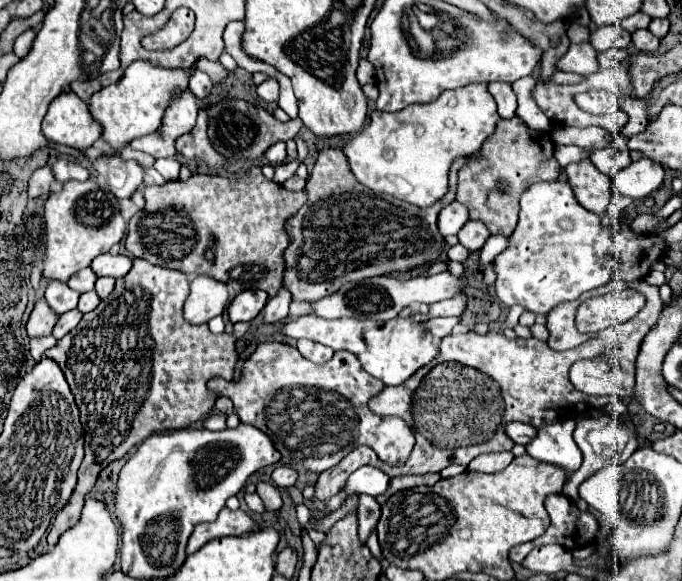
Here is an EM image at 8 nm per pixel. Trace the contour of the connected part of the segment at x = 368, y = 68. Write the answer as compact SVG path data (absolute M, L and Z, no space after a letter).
M360 59L360 65L358 65L358 81L362 85L376 83L376 79L374 79L374 65L368 59Z

